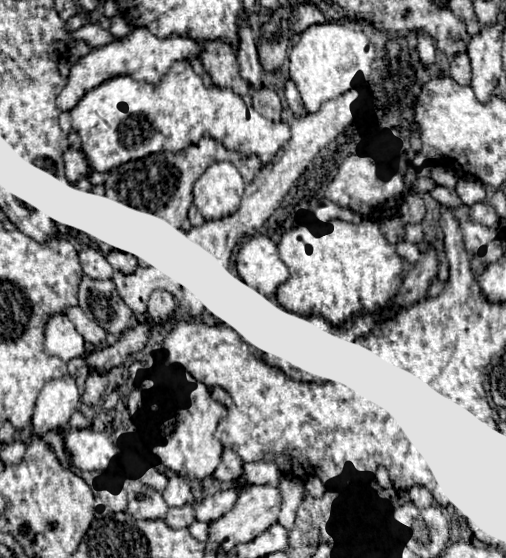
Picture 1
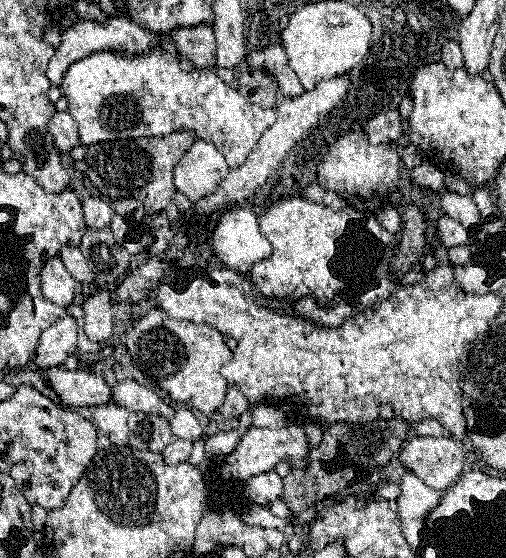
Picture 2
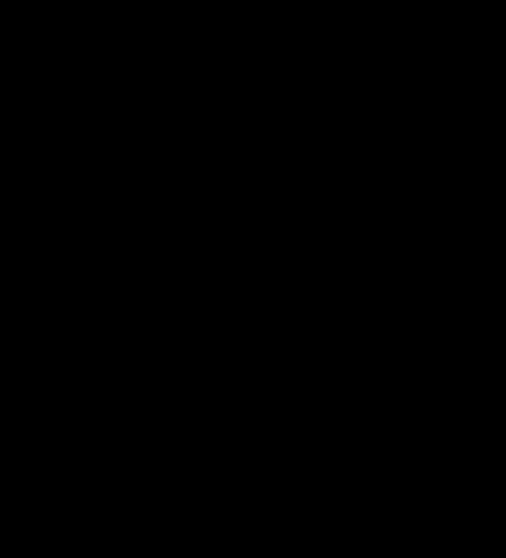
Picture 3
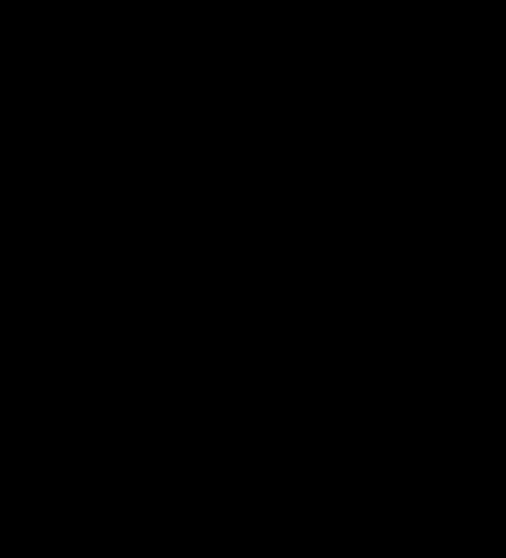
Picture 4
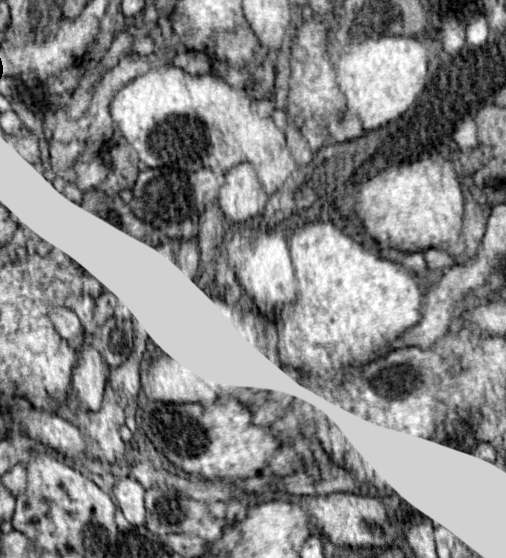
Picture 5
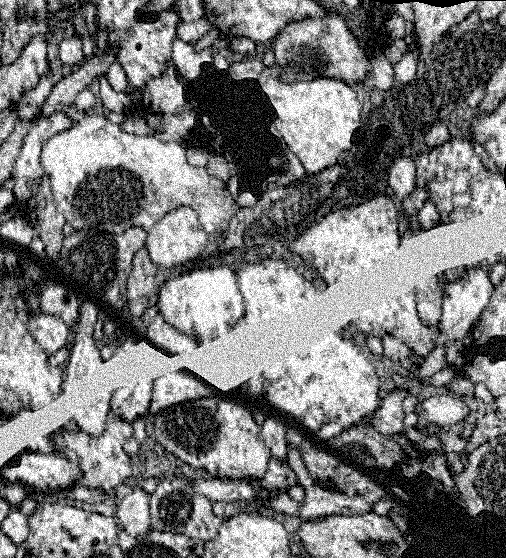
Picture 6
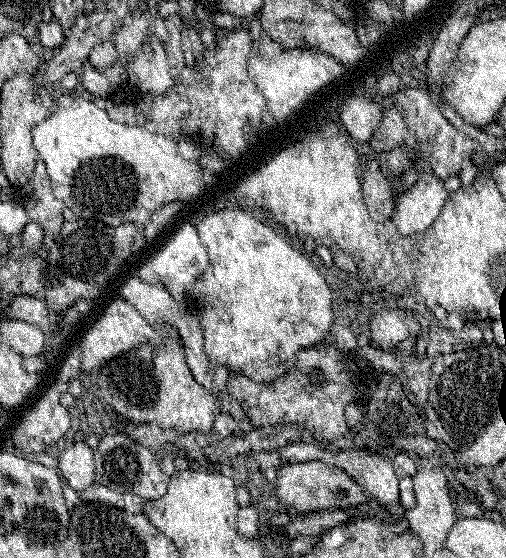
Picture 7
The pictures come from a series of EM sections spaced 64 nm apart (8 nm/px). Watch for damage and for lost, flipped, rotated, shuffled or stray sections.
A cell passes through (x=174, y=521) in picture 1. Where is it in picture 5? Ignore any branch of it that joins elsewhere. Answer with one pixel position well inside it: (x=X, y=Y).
(x=189, y=546)

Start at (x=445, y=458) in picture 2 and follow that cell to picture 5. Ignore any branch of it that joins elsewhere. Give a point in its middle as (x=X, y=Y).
(x=445, y=538)

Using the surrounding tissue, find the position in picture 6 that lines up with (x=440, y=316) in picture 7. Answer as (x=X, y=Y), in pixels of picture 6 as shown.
(x=488, y=401)

